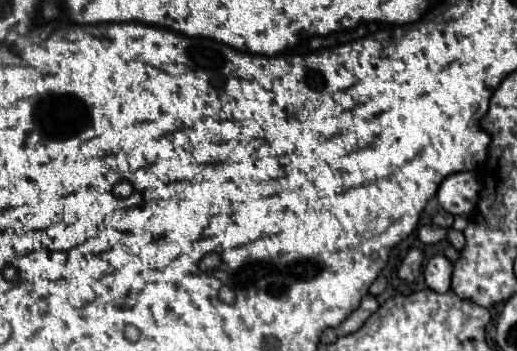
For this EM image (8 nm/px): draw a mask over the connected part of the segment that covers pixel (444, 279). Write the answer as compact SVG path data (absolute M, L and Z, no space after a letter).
M444 254L432 256L424 268L424 280L430 290L440 294L446 292L452 280L452 262Z

